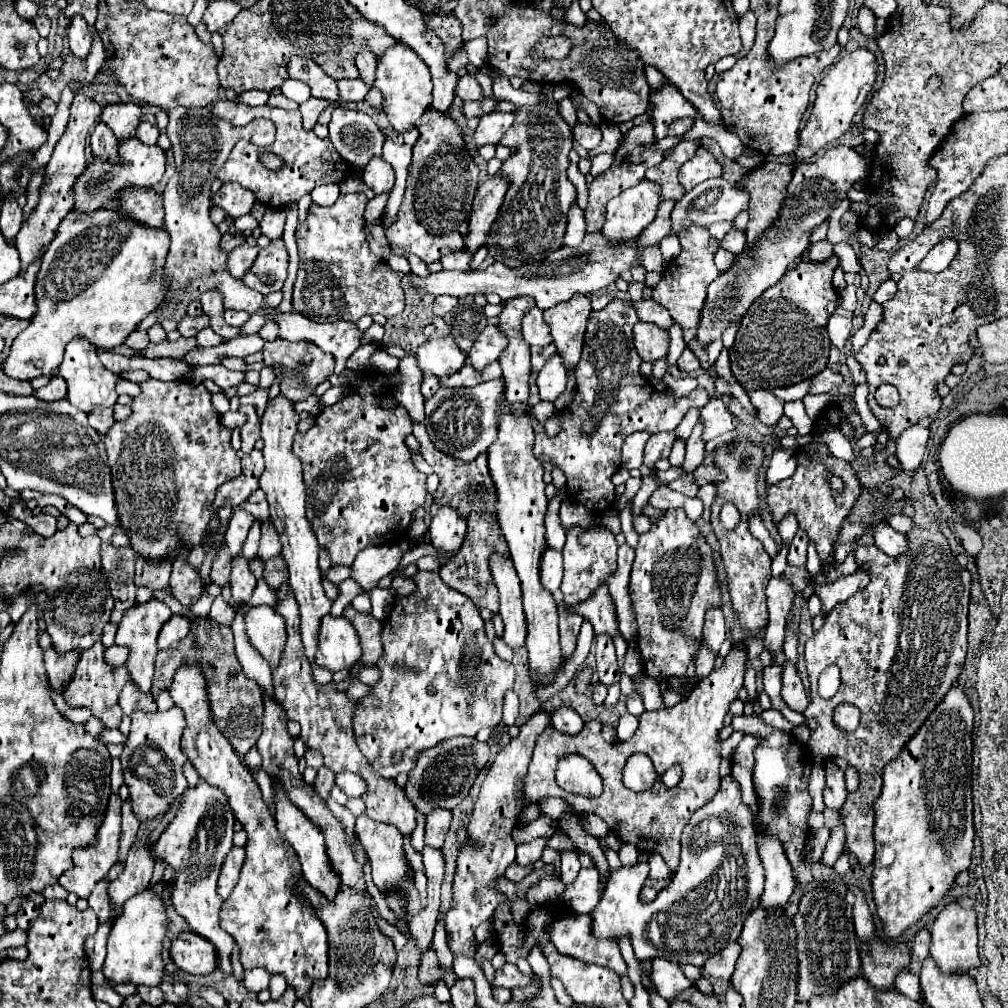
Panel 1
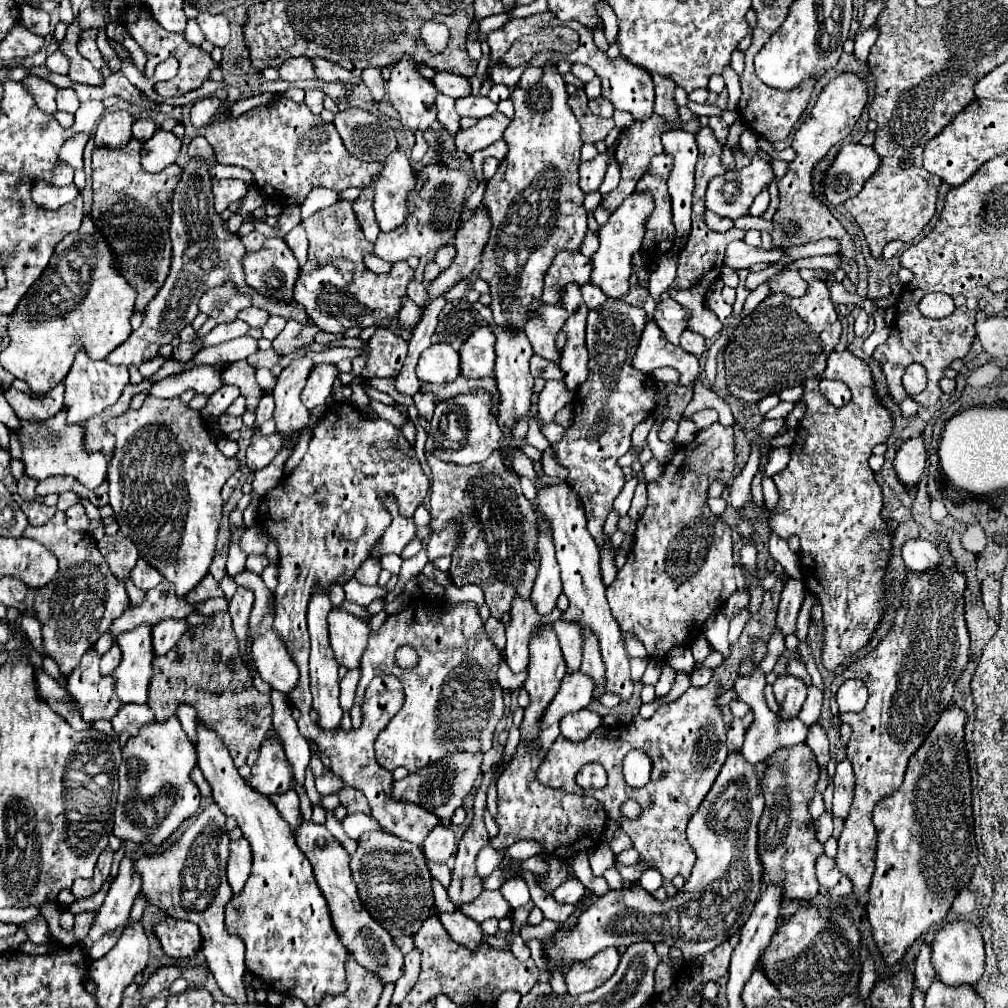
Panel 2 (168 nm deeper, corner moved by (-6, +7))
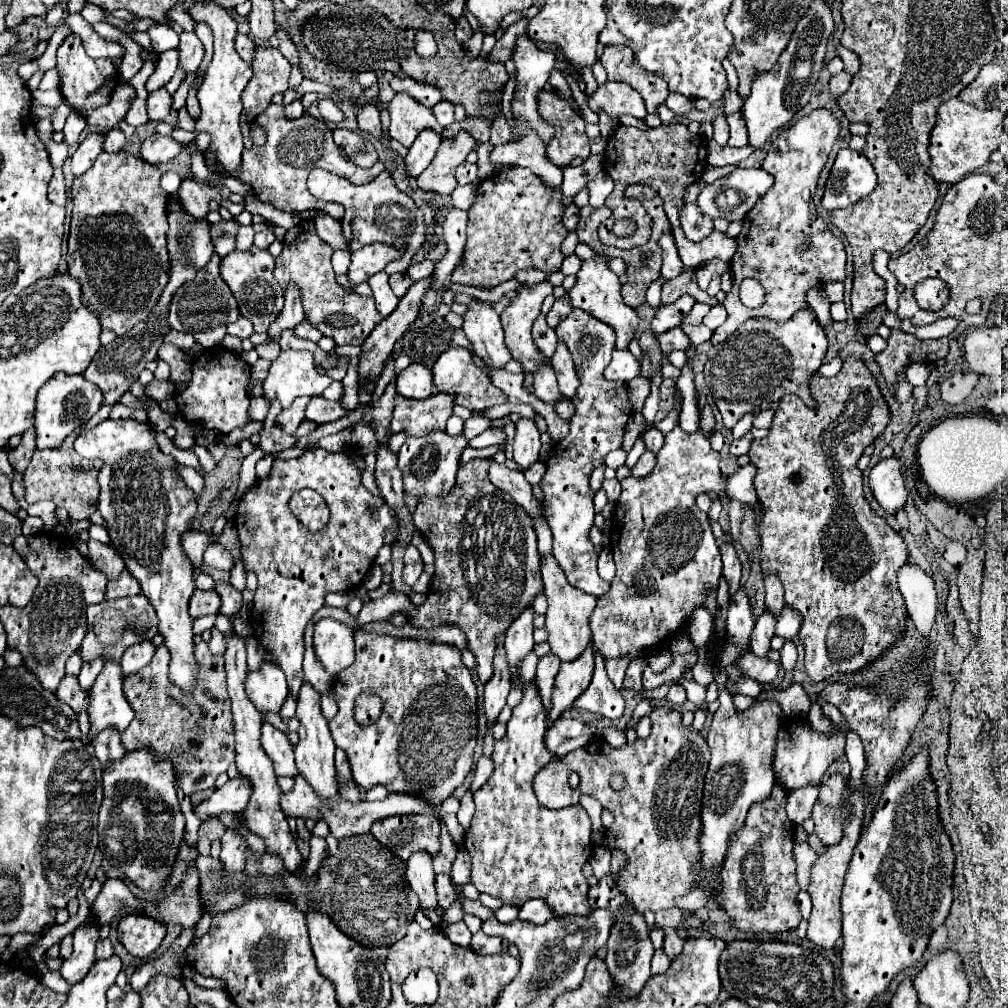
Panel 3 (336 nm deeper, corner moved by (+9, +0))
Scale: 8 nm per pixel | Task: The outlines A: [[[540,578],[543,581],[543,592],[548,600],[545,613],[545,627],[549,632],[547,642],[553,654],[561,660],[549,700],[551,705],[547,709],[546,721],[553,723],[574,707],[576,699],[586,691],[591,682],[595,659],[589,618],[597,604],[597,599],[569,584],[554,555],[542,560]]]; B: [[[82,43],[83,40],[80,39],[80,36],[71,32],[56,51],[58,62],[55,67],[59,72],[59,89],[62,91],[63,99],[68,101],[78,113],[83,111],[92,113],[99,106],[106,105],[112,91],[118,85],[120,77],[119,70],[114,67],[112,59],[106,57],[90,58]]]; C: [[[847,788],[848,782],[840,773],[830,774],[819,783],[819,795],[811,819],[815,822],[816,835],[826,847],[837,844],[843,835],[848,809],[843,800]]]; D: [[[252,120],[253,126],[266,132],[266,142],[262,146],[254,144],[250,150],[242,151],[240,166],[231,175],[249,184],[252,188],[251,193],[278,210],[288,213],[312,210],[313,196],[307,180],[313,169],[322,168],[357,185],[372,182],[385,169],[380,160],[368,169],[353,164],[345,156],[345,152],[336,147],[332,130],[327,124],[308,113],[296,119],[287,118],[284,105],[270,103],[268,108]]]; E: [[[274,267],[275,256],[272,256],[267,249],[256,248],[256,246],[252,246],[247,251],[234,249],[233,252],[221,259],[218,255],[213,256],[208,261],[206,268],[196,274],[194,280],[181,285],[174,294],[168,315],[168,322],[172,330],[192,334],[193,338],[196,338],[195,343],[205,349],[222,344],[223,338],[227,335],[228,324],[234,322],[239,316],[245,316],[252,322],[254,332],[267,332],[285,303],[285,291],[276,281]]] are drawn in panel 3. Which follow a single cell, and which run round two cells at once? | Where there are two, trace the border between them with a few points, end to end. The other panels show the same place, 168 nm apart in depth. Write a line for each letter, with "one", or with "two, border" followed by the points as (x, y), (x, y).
A: two, border (592, 644), (576, 659), (561, 662)
B: one
C: one
D: one
E: two, border (221, 259), (218, 267), (219, 275), (236, 300), (241, 315)

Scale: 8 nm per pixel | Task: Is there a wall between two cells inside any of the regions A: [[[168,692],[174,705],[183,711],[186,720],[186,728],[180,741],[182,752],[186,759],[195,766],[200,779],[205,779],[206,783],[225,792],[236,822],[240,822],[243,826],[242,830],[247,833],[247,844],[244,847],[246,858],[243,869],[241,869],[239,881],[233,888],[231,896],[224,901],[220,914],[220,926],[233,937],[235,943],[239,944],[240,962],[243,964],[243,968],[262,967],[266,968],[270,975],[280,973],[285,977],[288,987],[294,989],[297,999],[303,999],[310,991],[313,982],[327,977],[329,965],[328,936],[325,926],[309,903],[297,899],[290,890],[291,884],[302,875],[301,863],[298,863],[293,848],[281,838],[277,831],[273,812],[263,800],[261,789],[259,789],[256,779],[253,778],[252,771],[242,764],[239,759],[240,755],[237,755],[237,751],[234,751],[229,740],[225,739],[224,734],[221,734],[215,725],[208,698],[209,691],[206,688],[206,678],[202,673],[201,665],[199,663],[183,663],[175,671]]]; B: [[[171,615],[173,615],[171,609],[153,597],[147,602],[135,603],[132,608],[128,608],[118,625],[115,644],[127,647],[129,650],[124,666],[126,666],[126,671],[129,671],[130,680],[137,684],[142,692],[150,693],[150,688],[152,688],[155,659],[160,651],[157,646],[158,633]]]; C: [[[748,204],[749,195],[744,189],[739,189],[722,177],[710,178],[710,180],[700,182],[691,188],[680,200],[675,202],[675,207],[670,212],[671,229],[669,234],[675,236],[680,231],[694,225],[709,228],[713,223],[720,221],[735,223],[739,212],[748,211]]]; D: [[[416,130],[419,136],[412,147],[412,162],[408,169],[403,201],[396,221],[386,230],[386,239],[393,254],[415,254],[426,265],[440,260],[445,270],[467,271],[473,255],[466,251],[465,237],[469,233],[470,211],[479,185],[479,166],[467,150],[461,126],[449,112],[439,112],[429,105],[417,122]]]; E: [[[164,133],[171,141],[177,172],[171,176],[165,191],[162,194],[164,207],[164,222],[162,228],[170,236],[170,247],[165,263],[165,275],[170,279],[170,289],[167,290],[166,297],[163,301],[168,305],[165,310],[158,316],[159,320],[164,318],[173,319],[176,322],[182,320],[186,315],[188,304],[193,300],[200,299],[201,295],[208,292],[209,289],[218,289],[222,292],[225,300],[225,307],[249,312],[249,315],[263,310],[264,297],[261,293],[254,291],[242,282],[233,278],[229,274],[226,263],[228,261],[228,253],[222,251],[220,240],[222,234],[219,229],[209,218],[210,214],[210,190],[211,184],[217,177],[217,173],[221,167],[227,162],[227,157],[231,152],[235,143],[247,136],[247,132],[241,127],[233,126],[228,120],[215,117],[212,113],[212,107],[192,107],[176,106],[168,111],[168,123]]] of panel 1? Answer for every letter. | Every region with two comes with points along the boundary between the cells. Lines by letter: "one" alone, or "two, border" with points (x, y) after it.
A: one
B: one
C: one
D: two, border (465, 251), (454, 251), (443, 255), (439, 259)
E: one

